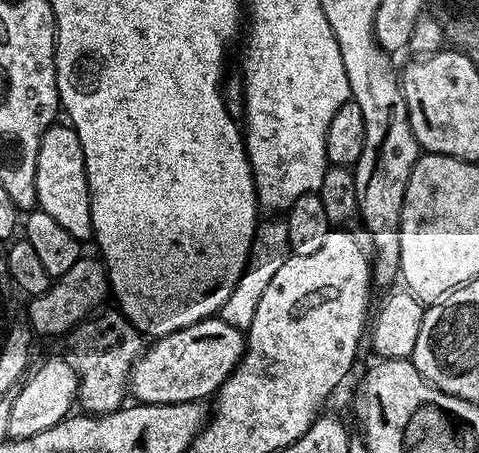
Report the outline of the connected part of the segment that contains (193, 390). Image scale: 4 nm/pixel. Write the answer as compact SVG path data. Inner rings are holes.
M218 317L203 319L186 329L161 335L149 342L137 357L128 378L128 390L136 403L178 405L198 403L215 396L244 356L245 332L226 325Z

